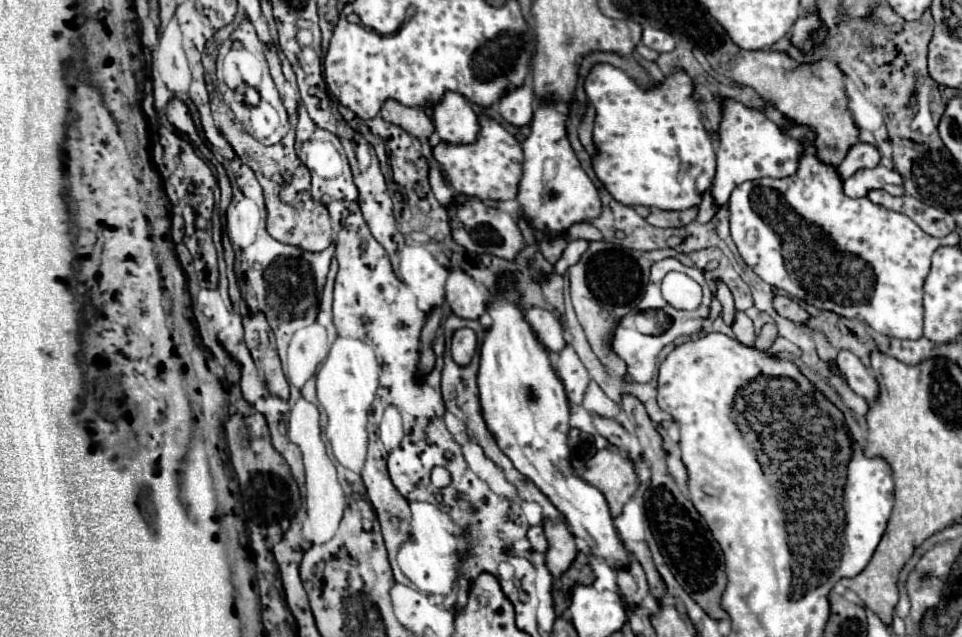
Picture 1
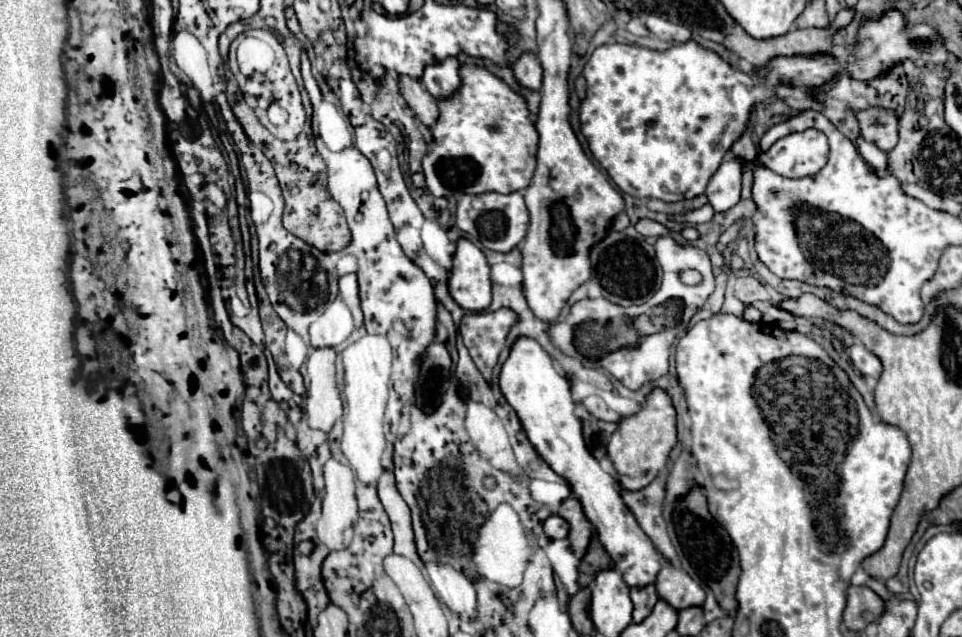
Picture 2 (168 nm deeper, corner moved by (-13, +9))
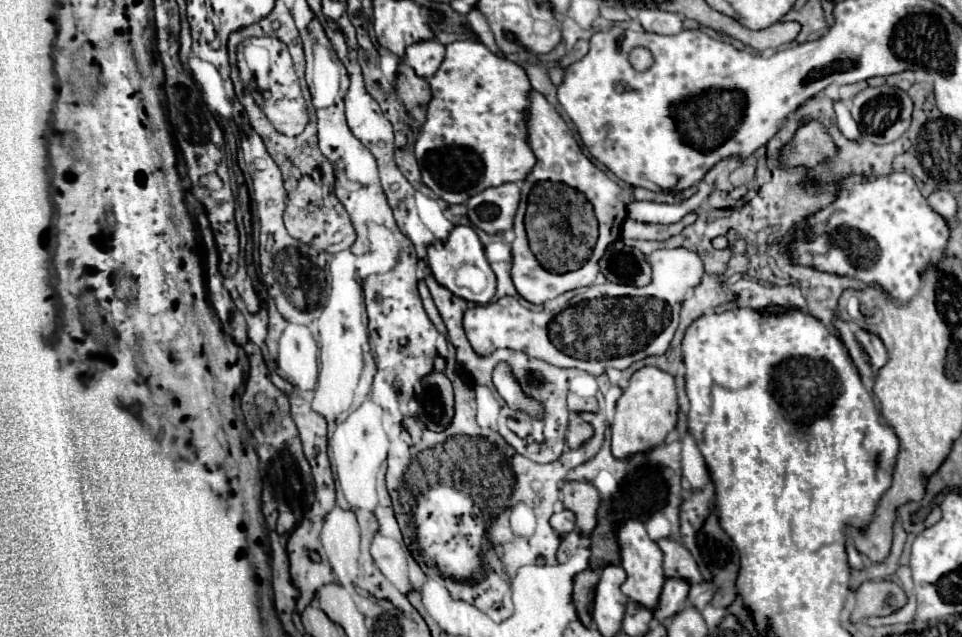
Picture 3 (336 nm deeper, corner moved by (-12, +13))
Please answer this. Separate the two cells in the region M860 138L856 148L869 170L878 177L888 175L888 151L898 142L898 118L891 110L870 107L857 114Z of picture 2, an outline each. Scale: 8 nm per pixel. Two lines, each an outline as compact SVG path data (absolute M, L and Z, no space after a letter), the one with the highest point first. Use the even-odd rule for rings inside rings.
M870 107L857 114L860 138L877 145L884 152L891 151L898 142L898 118L891 110Z
M862 138L856 141L860 157L868 165L869 170L878 177L888 175L888 152L882 151L877 145L867 143Z

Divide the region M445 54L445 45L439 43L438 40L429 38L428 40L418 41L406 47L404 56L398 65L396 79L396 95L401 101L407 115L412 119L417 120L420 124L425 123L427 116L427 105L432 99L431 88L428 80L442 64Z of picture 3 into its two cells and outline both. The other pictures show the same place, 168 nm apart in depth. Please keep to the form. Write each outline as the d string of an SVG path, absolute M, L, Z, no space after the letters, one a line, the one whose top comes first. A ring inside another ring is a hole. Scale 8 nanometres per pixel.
M433 37L406 47L404 56L400 59L414 69L419 77L429 80L442 64L444 54L445 45Z
M400 62L397 69L396 95L407 115L423 124L426 121L427 105L432 99L428 80L419 77L414 69L404 62Z

